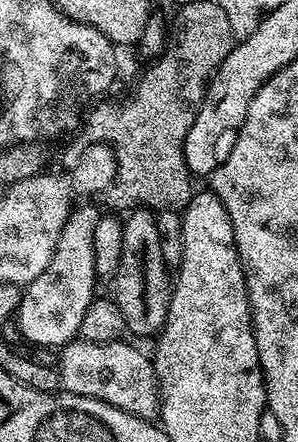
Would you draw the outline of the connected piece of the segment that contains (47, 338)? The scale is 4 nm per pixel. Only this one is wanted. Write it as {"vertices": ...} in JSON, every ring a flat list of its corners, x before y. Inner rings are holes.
{"vertices":[[82,202,70,209,70,214,64,222,64,228,58,239,56,250,52,254,52,262,28,285,25,285,18,301,16,321,18,328,22,331,22,336,26,340,31,340,34,344,39,344,42,348,61,349,63,344,69,344,80,333,80,322,84,318,84,310,88,310,90,301,95,299,94,283,94,231,100,219,100,212,90,205,90,202]]}

